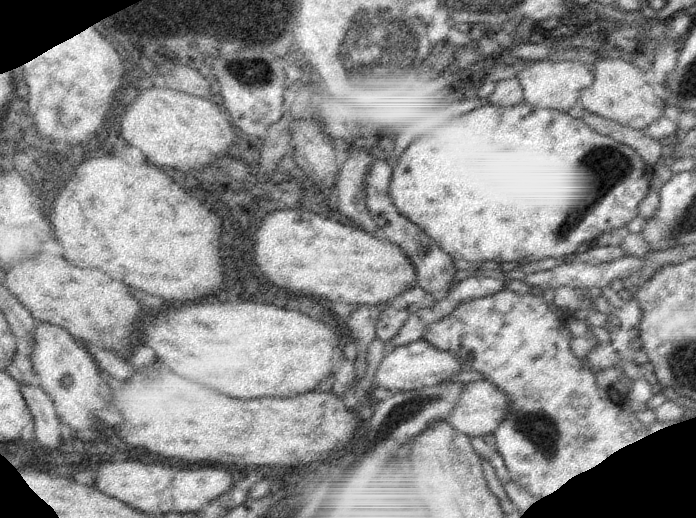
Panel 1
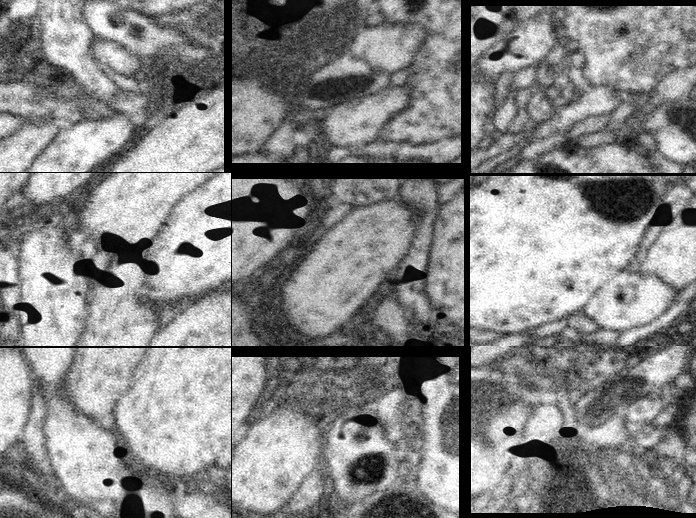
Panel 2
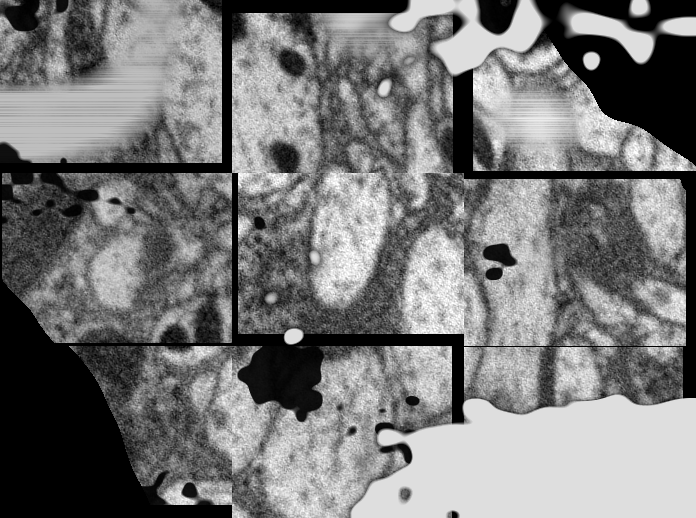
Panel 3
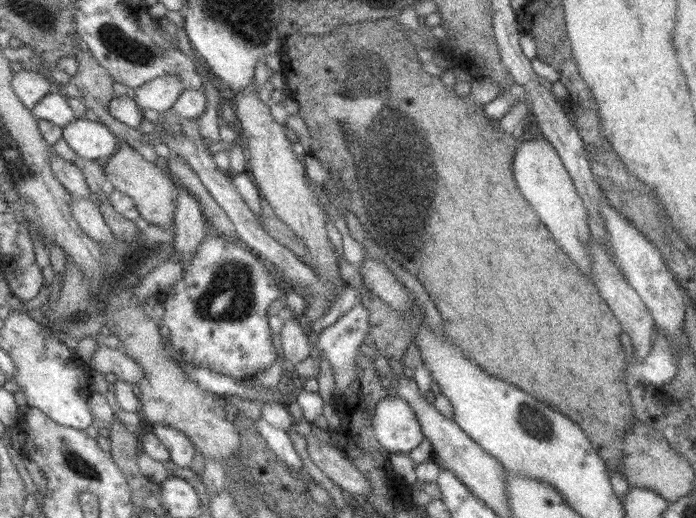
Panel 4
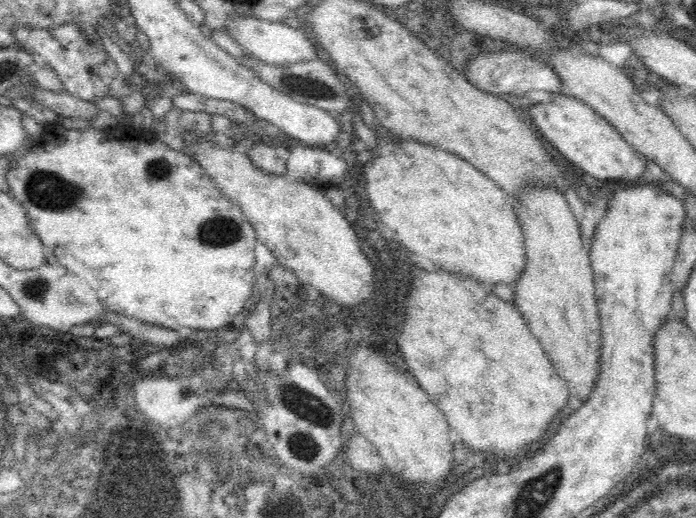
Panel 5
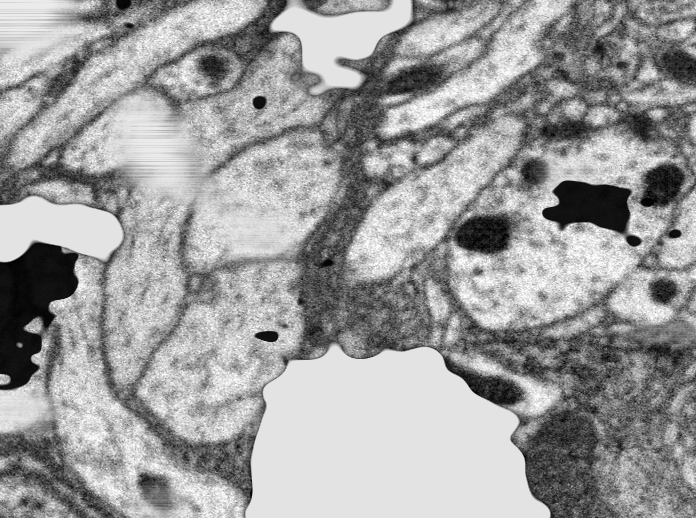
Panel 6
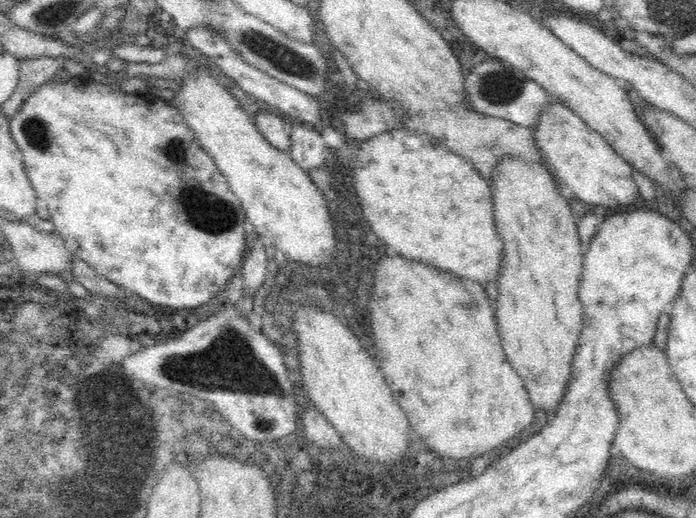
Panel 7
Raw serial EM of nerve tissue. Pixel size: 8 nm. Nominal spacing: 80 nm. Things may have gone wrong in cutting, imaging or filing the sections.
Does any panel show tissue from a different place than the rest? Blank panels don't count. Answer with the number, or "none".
4

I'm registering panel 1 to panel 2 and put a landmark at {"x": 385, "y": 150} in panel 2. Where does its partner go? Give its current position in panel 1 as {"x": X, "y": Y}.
{"x": 436, "y": 321}

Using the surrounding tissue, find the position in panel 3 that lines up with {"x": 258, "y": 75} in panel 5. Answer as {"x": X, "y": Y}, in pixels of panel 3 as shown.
{"x": 428, "y": 88}

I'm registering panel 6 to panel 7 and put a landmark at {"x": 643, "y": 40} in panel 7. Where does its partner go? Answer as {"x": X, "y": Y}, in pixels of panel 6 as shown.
{"x": 87, "y": 0}

